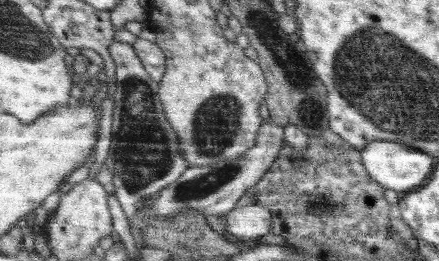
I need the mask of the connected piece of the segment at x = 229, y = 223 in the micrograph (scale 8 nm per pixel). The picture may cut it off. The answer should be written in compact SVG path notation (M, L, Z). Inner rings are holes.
M264 206L235 208L225 219L228 233L240 240L255 240L271 233L271 216Z

